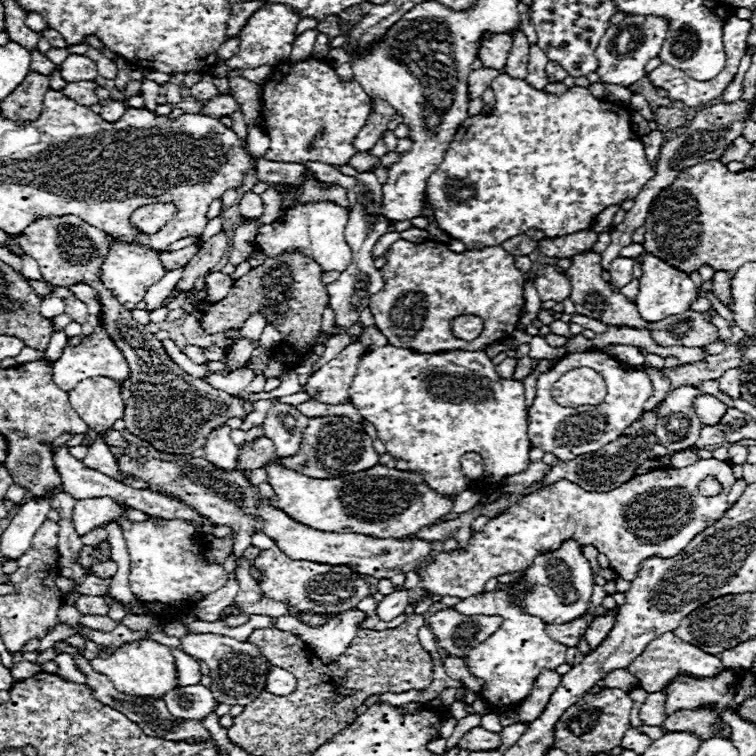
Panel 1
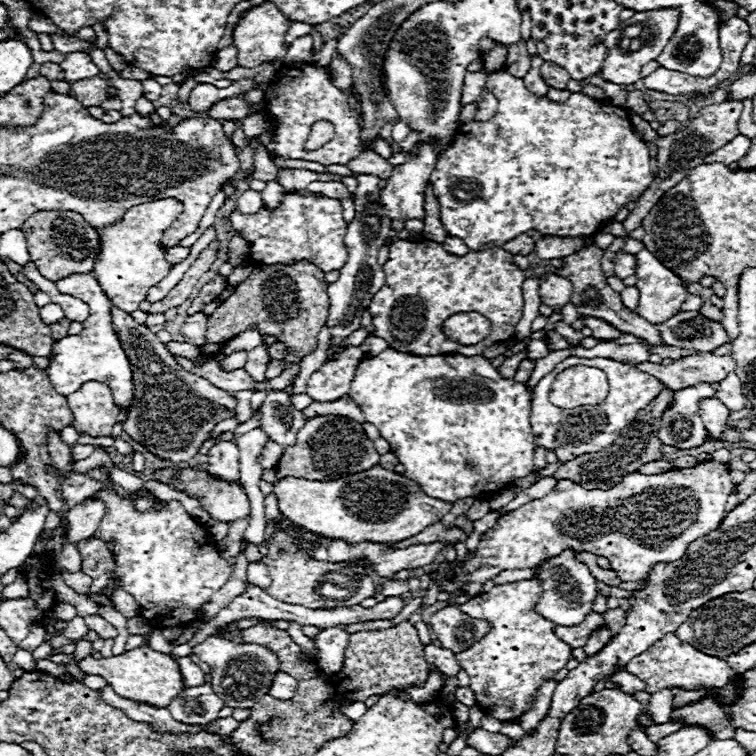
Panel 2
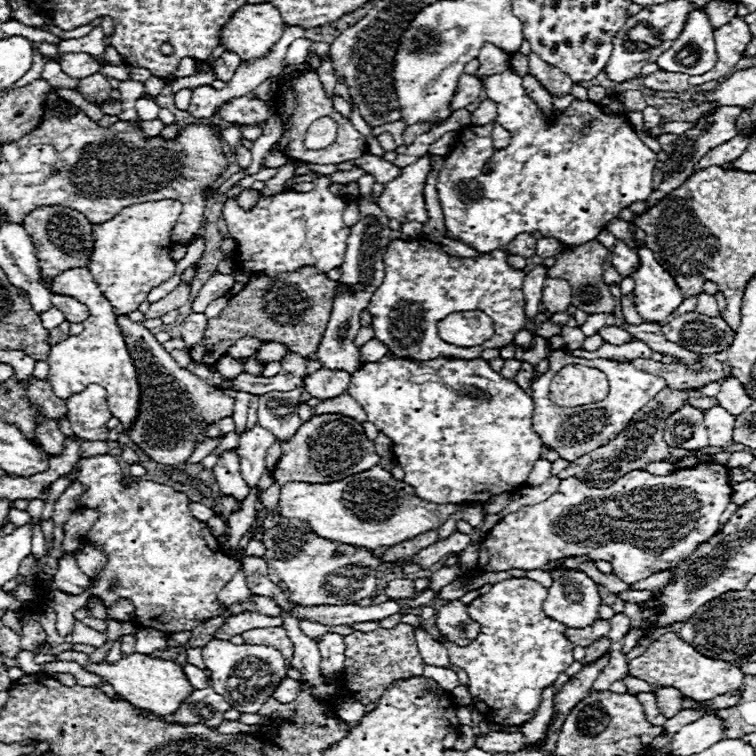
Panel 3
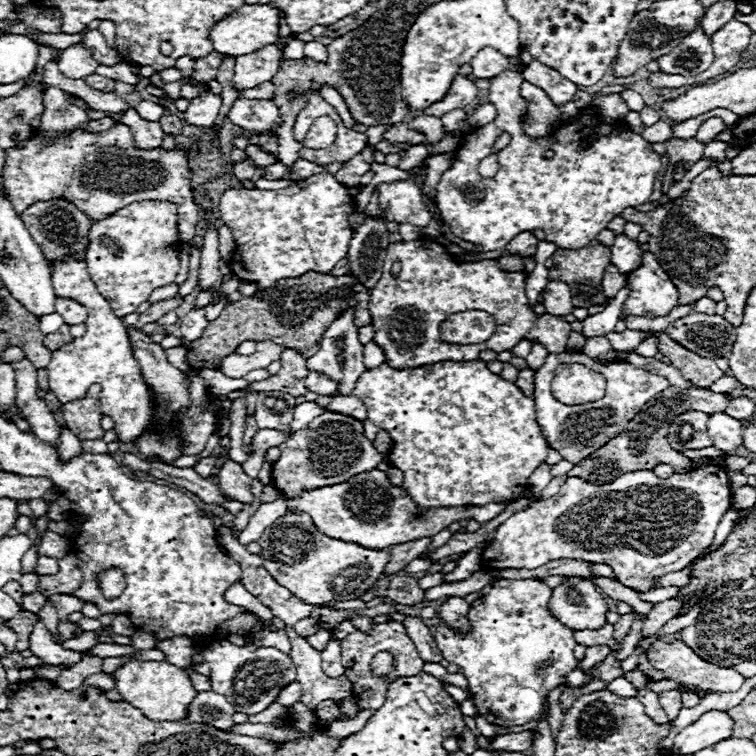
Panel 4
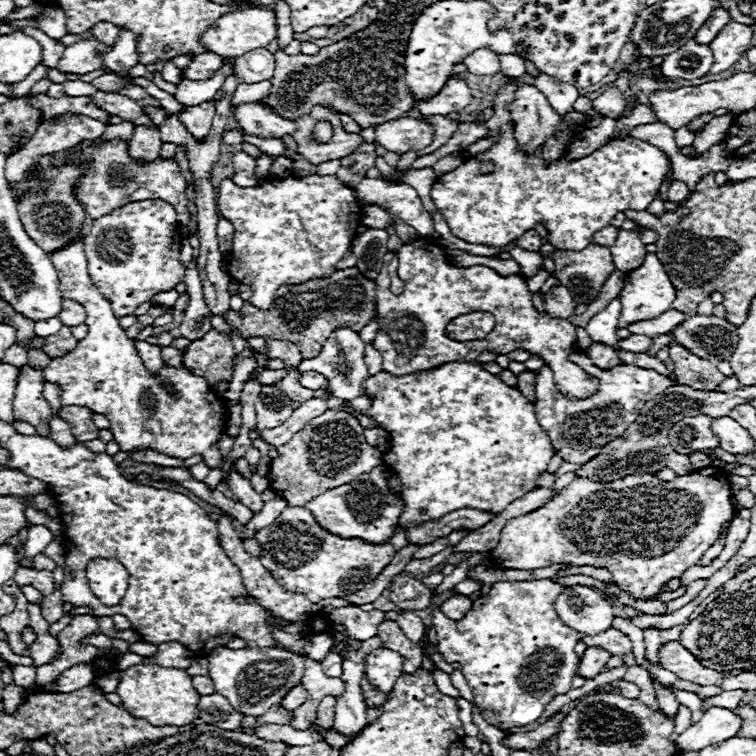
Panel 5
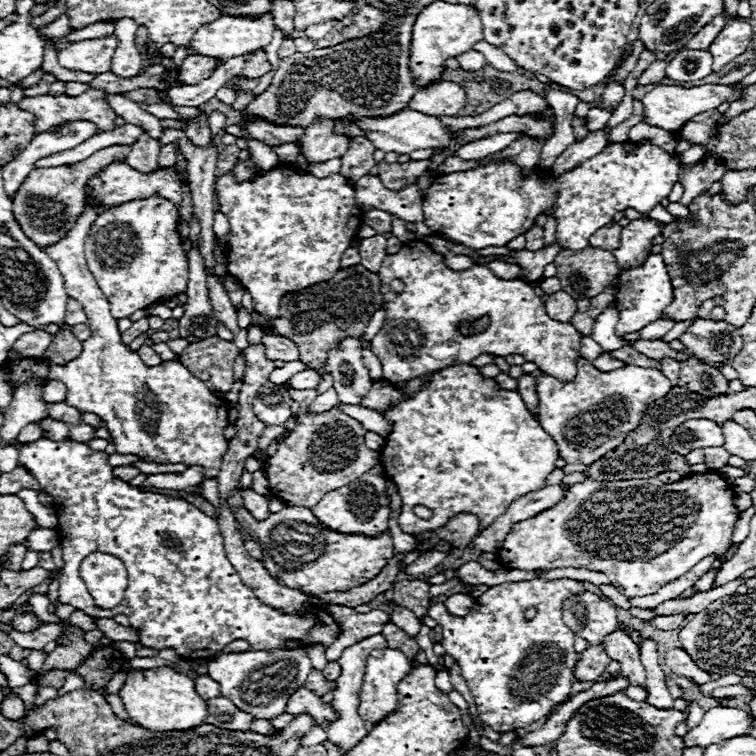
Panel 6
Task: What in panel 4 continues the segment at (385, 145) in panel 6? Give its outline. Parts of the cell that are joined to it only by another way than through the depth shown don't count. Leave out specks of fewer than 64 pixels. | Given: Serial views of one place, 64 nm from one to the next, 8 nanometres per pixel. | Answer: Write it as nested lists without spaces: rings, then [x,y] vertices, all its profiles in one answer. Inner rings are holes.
[[[398,122],[392,130],[384,132],[384,136],[382,136],[382,138],[386,138],[386,140],[388,140],[388,142],[392,142],[392,144],[408,142],[410,146],[426,140],[426,136],[424,136],[424,134],[420,134],[420,132],[412,132],[412,130],[408,128],[408,124],[406,124],[406,122]]]

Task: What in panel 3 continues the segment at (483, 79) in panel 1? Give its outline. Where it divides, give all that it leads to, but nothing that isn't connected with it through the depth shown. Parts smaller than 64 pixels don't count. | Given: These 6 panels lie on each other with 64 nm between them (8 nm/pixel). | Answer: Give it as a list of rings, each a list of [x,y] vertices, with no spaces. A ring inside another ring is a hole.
[[[462,74],[460,76],[460,90],[456,92],[456,98],[452,100],[452,108],[460,110],[472,104],[482,92],[482,78],[476,78],[476,74]]]

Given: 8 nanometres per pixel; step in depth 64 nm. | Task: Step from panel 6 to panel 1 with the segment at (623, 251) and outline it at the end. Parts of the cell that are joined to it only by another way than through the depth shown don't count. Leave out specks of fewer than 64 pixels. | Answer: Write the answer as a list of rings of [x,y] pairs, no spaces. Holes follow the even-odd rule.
[[[616,258],[610,264],[608,272],[610,272],[610,286],[612,286],[612,290],[620,292],[620,288],[626,286],[632,280],[632,266],[634,266],[632,258]]]

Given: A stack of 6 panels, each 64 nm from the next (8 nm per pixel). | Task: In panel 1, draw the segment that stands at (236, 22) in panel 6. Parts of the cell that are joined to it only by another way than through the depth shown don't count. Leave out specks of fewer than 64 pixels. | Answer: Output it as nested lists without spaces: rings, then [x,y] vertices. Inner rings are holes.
[[[266,4],[264,8],[254,12],[250,16],[248,24],[240,30],[240,52],[230,60],[218,62],[214,66],[214,74],[218,78],[224,78],[234,68],[258,68],[258,66],[264,66],[264,64],[276,66],[280,62],[288,60],[290,50],[292,50],[292,42],[296,40],[298,22],[300,22],[300,14],[296,10],[292,10],[290,6]]]

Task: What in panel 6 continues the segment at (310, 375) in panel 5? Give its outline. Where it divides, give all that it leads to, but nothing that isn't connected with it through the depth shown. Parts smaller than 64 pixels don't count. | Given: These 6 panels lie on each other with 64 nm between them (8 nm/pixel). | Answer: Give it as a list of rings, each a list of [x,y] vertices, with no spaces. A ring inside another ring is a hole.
[[[304,370],[290,378],[290,386],[296,390],[310,390],[310,388],[316,388],[320,384],[320,380],[322,380],[322,376],[318,372]]]

